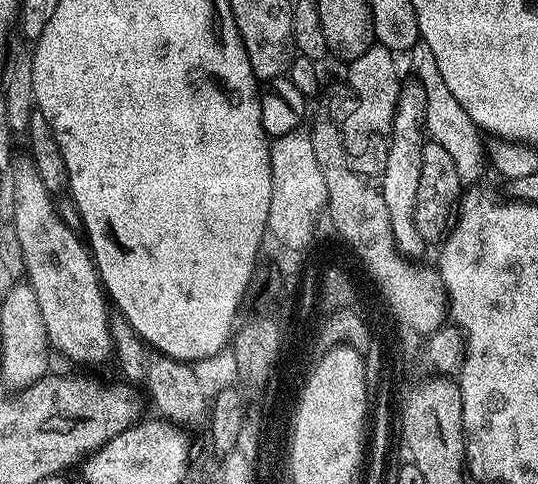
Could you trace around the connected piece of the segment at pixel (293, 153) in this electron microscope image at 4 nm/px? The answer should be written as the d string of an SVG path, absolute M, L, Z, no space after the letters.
M297 129L277 135L270 143L270 213L268 218L272 227L284 239L285 243L299 246L307 242L311 232L312 219L319 211L321 200L324 199L324 184L316 172L313 159L311 134L307 130Z

